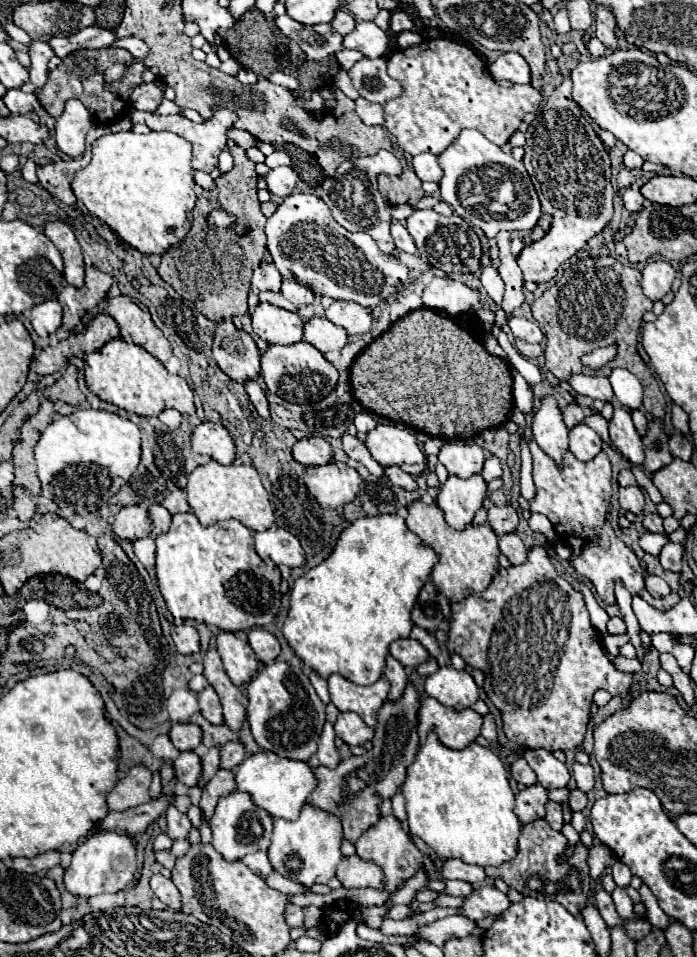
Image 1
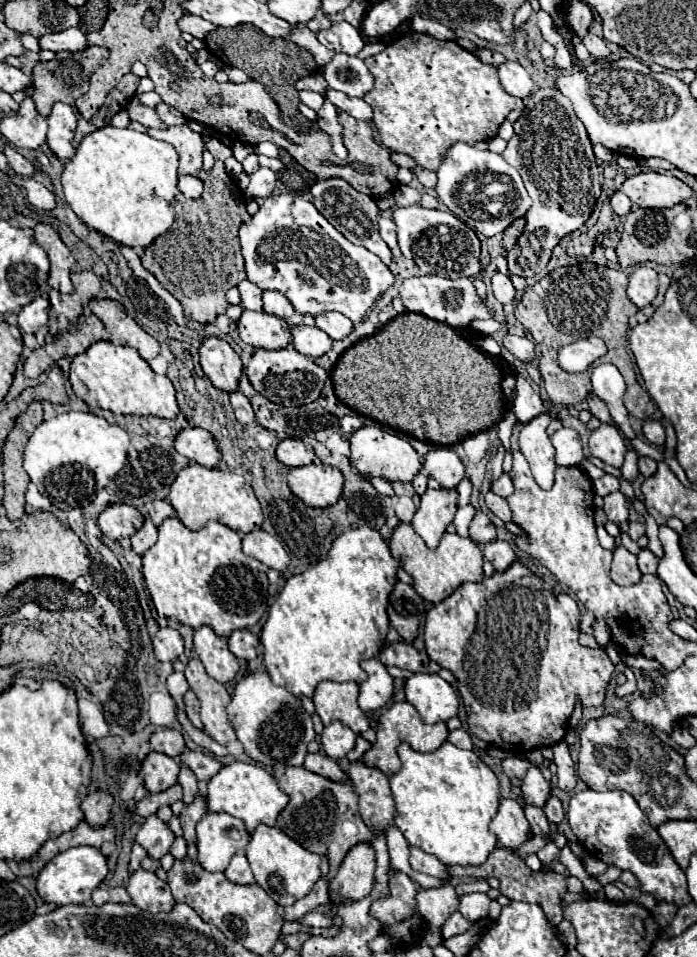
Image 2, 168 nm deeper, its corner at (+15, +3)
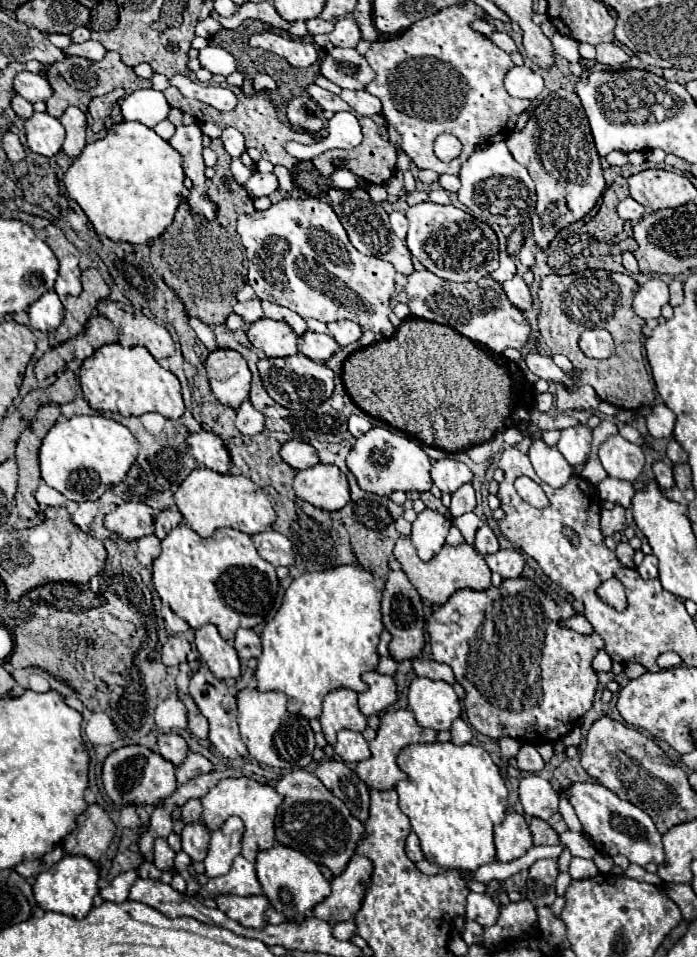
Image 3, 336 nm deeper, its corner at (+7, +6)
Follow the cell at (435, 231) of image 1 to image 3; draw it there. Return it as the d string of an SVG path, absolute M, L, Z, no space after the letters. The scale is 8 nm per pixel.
M421 202L421 204L415 204L407 210L407 220L409 220L407 248L429 272L437 274L439 278L453 280L453 282L469 282L469 280L479 280L479 278L483 278L483 276L487 276L487 274L491 274L493 270L499 268L497 234L493 232L491 226L473 218L471 214L463 212L461 208L455 208L451 204L441 206L441 204L433 204L433 202Z

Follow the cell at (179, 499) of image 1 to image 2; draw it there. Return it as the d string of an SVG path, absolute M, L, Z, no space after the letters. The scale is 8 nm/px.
M153 499L153 501L145 503L145 513L153 519L155 525L161 525L163 519L167 519L167 517L175 517L175 515L177 515L175 509L171 507L169 499Z

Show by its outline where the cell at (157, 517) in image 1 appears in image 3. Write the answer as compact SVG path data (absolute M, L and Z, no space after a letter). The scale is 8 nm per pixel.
M143 536L141 540L135 542L135 554L137 554L137 560L143 564L143 566L151 566L151 562L159 556L159 550L161 550L161 542L157 540L157 536Z

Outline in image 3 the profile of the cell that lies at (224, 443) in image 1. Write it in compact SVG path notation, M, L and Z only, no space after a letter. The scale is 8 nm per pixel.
M201 430L197 434L189 434L187 448L199 466L205 466L219 474L229 472L231 456L229 456L223 440L219 436L213 436L213 432Z

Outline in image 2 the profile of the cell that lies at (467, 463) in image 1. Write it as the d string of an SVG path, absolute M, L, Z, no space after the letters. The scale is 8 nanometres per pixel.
M437 445L425 455L421 473L427 473L439 481L441 487L457 487L465 477L465 467L459 455L449 445Z

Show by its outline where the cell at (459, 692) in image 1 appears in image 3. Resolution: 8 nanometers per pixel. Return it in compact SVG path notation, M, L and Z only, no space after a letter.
M415 678L409 684L409 710L423 728L435 732L449 730L453 720L461 714L459 698L453 686L445 682L433 682L429 678Z

